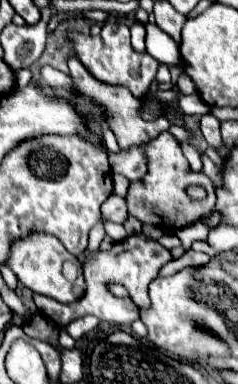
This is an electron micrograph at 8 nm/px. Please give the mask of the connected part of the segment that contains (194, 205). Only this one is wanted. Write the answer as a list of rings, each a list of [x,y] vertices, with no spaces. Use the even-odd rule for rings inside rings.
[[[162,132],[156,140],[150,140],[150,144],[144,146],[148,154],[148,172],[140,180],[140,184],[130,184],[126,194],[128,212],[138,218],[142,224],[154,224],[168,230],[180,230],[184,226],[194,224],[202,214],[210,212],[216,204],[216,194],[212,180],[204,172],[192,172],[188,160],[184,158],[178,140],[170,132]],[[188,186],[204,186],[206,198],[204,200],[192,200],[192,196],[186,194]]]

